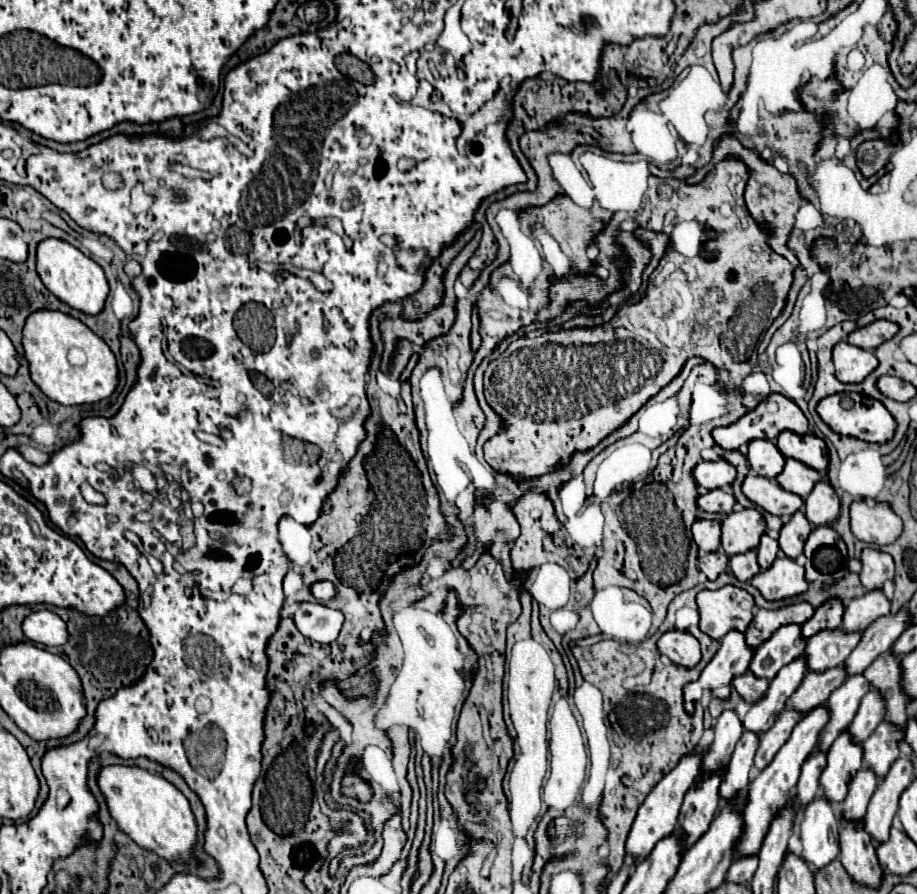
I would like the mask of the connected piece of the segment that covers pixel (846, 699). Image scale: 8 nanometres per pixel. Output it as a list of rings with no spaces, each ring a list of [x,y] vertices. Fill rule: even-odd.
[[[860,674],[860,676],[850,676],[840,688],[832,692],[832,696],[828,698],[828,708],[832,716],[826,728],[822,730],[818,742],[820,750],[828,750],[836,740],[836,736],[840,734],[840,730],[844,730],[852,722],[852,716],[858,712],[860,700],[868,690],[870,690],[868,680],[864,680],[864,674]]]

